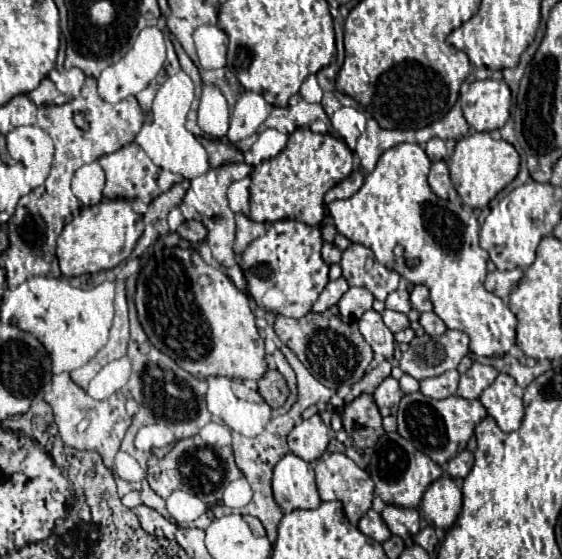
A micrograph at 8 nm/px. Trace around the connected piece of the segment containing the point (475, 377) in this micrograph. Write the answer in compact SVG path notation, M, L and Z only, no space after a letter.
M474 362L468 372L464 372L460 376L460 386L458 386L458 394L462 398L478 398L482 394L484 388L488 388L498 376L498 370L490 364L480 364L480 362Z

